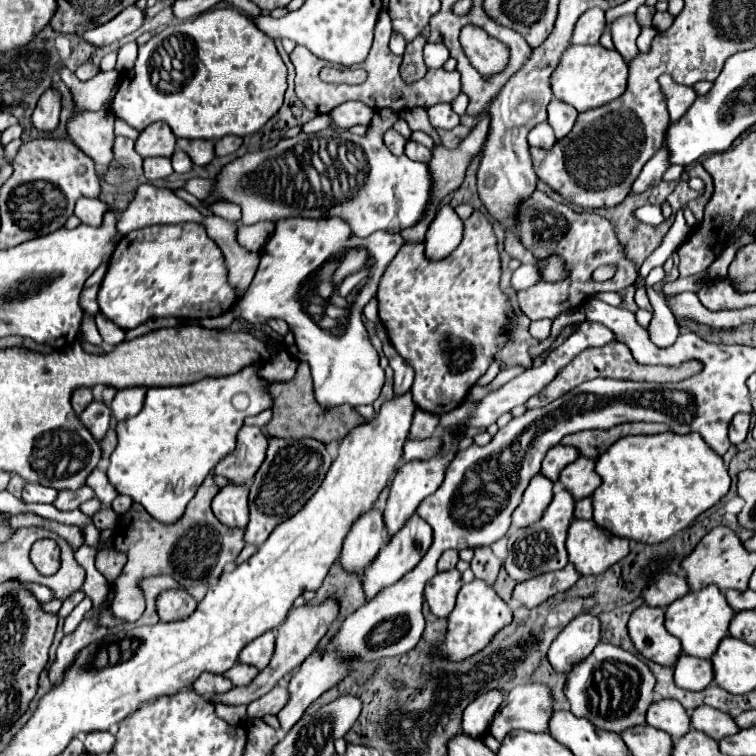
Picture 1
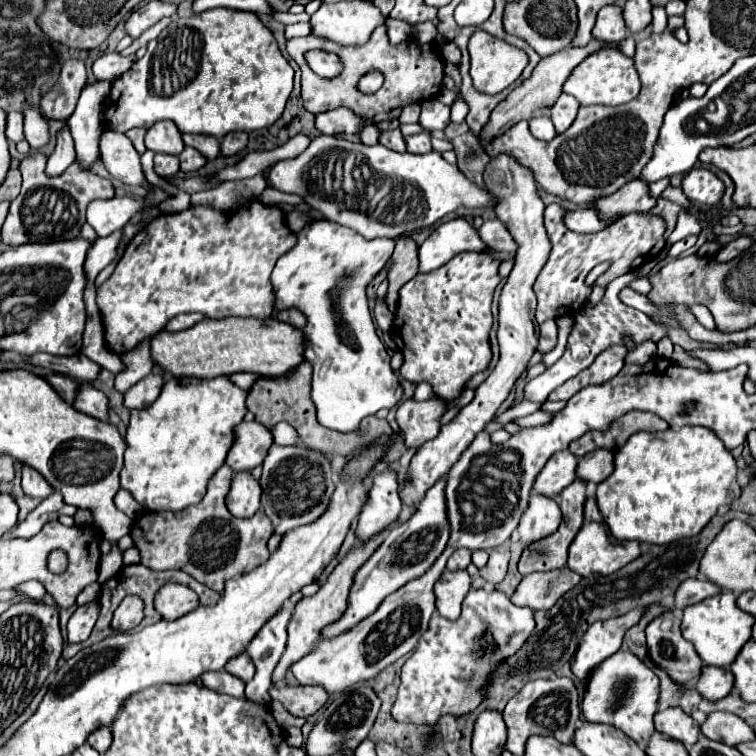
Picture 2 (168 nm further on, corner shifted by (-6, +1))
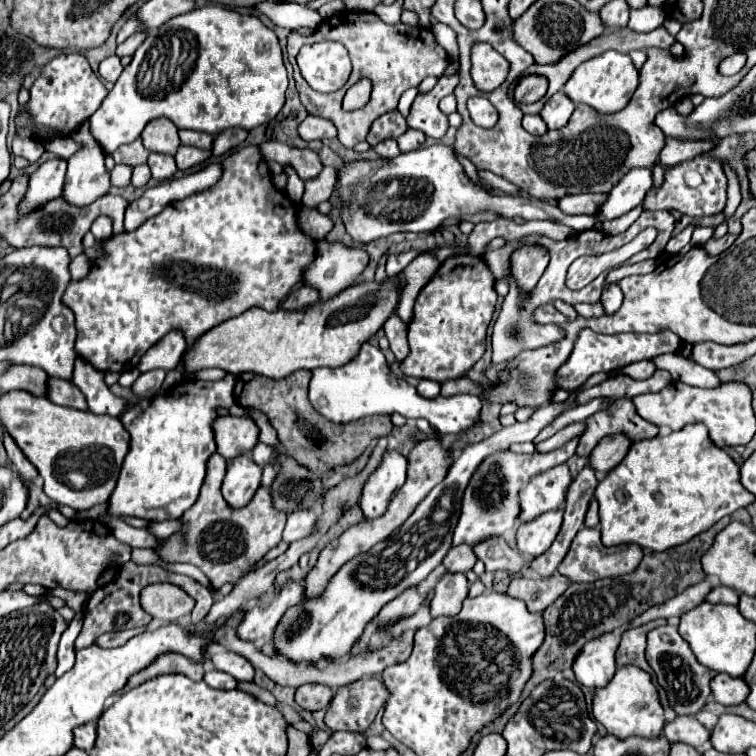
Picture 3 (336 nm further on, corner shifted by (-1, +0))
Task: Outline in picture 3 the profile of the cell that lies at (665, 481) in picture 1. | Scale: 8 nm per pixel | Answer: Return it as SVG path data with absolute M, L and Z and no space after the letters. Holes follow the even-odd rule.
M691 424L665 436L633 442L623 462L597 484L595 498L599 502L601 536L605 546L639 544L641 548L655 552L689 542L693 536L705 532L723 516L745 508L755 500L755 496L747 492L739 482L739 466L725 450L711 442L703 424Z

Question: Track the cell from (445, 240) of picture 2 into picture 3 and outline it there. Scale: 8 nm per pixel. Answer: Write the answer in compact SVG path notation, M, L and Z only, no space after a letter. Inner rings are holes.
M433 250L421 252L417 258L413 258L407 268L403 270L403 278L405 278L405 286L401 288L401 300L397 306L397 314L399 318L407 324L413 316L413 300L417 298L417 292L427 284L427 280L435 274L435 270L439 268L439 260L435 256Z

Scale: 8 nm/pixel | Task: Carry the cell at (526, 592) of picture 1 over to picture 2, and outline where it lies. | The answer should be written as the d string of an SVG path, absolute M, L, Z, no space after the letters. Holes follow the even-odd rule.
M562 567L548 573L530 573L518 583L512 601L516 605L538 609L550 609L566 591L570 591L580 581L580 575Z

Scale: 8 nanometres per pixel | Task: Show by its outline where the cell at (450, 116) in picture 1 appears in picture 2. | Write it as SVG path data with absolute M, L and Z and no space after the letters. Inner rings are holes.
M436 99L422 103L422 113L418 119L420 127L426 131L442 131L450 123L450 107L440 105Z

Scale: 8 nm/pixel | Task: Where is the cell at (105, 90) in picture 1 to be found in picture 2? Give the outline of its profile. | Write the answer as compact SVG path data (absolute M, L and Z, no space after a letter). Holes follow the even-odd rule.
M110 81L86 85L82 89L74 115L68 119L68 127L76 143L76 161L84 171L90 171L100 159L98 139L104 131L104 101L108 91Z

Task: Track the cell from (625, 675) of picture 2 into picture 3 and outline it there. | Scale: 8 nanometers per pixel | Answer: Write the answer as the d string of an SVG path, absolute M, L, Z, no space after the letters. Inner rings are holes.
M621 666L615 670L607 686L593 690L593 718L605 726L607 734L617 738L657 738L665 724L663 708L659 704L657 688L651 682L651 676L637 666Z

